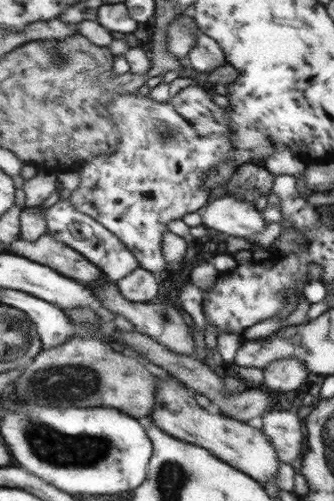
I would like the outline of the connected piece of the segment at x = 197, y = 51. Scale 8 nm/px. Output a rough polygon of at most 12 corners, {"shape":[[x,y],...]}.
{"shape":[[197,30],[188,53],[194,69],[208,74],[227,64],[224,50]]}

